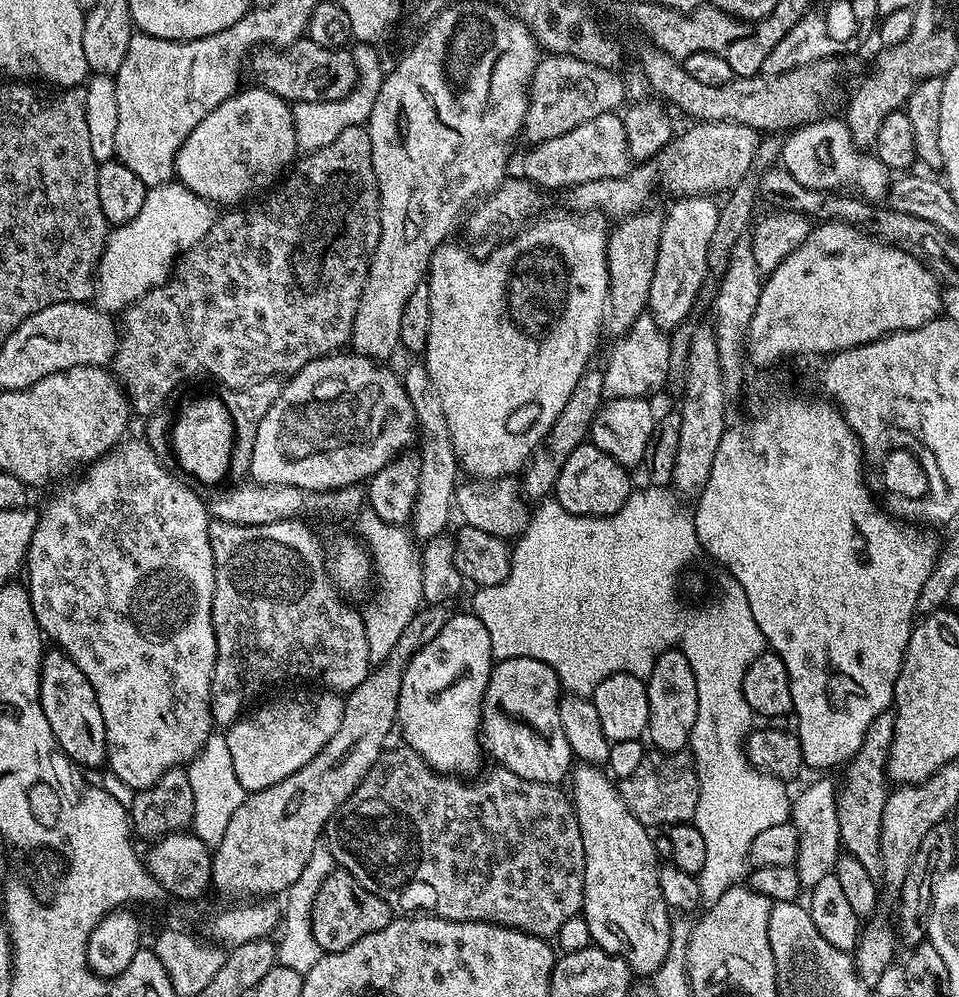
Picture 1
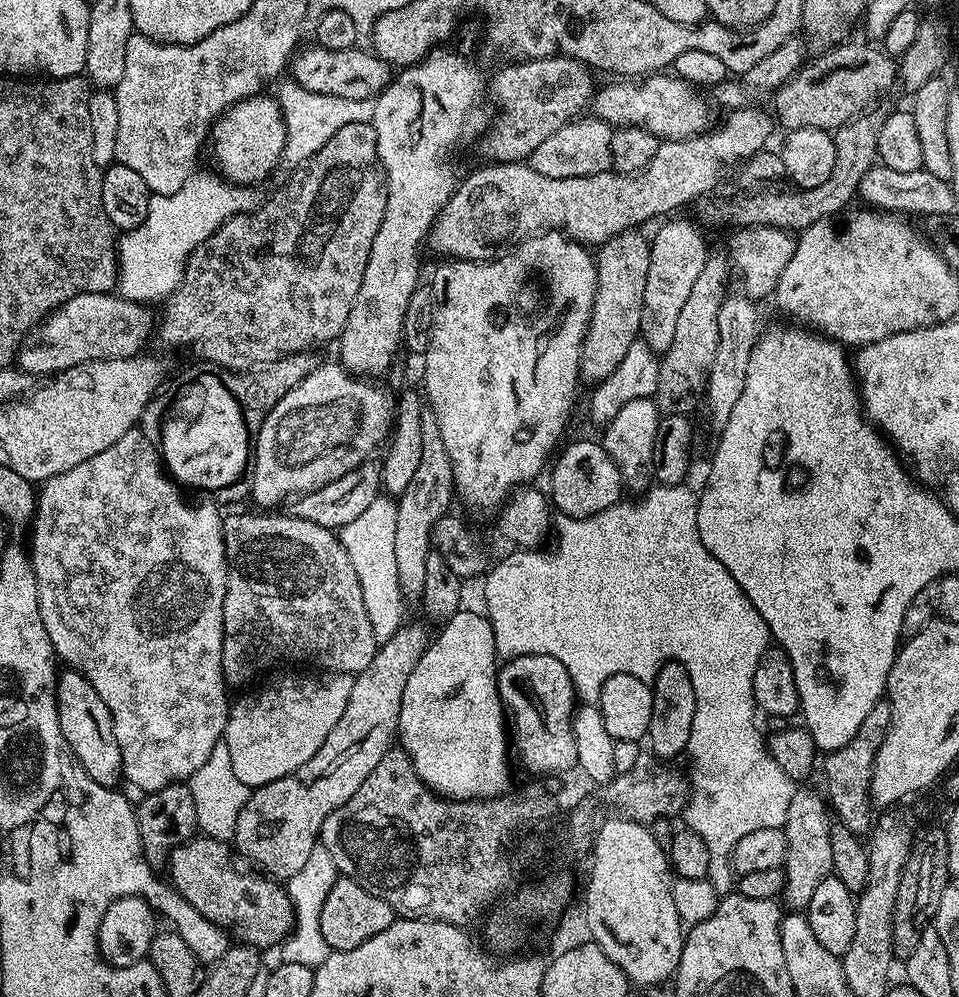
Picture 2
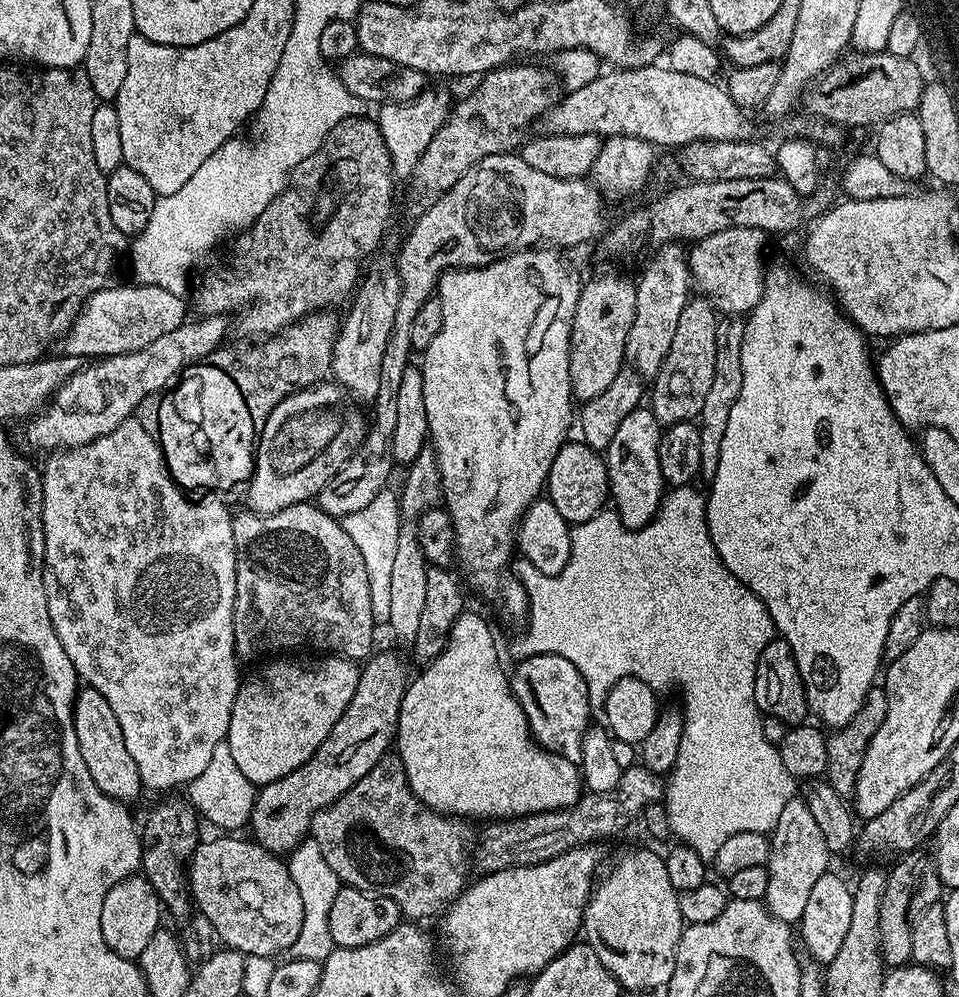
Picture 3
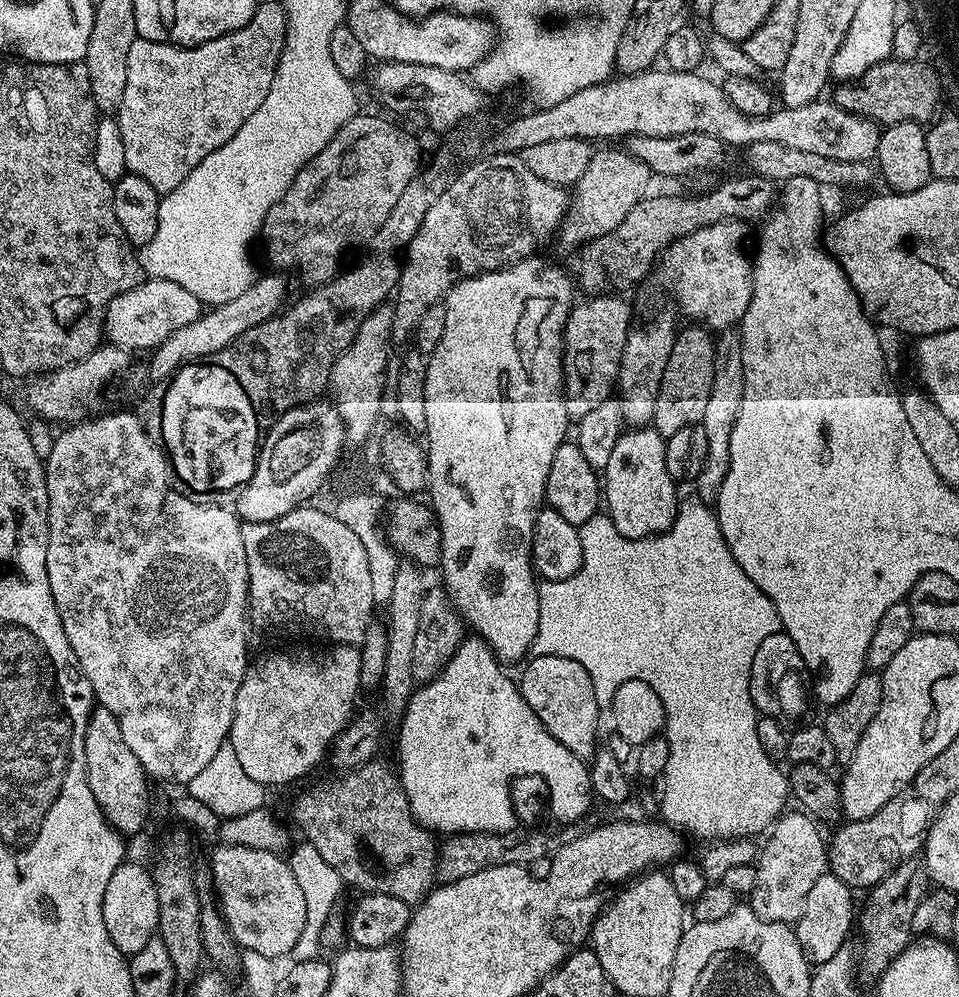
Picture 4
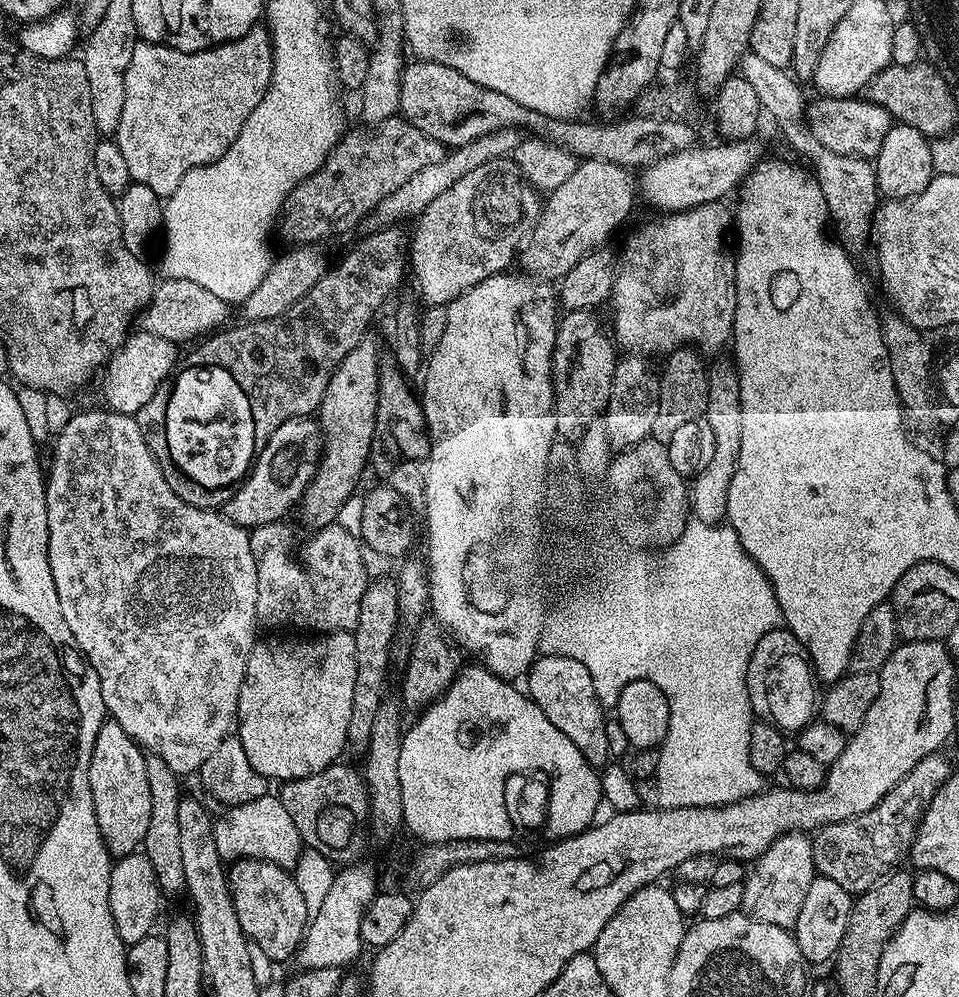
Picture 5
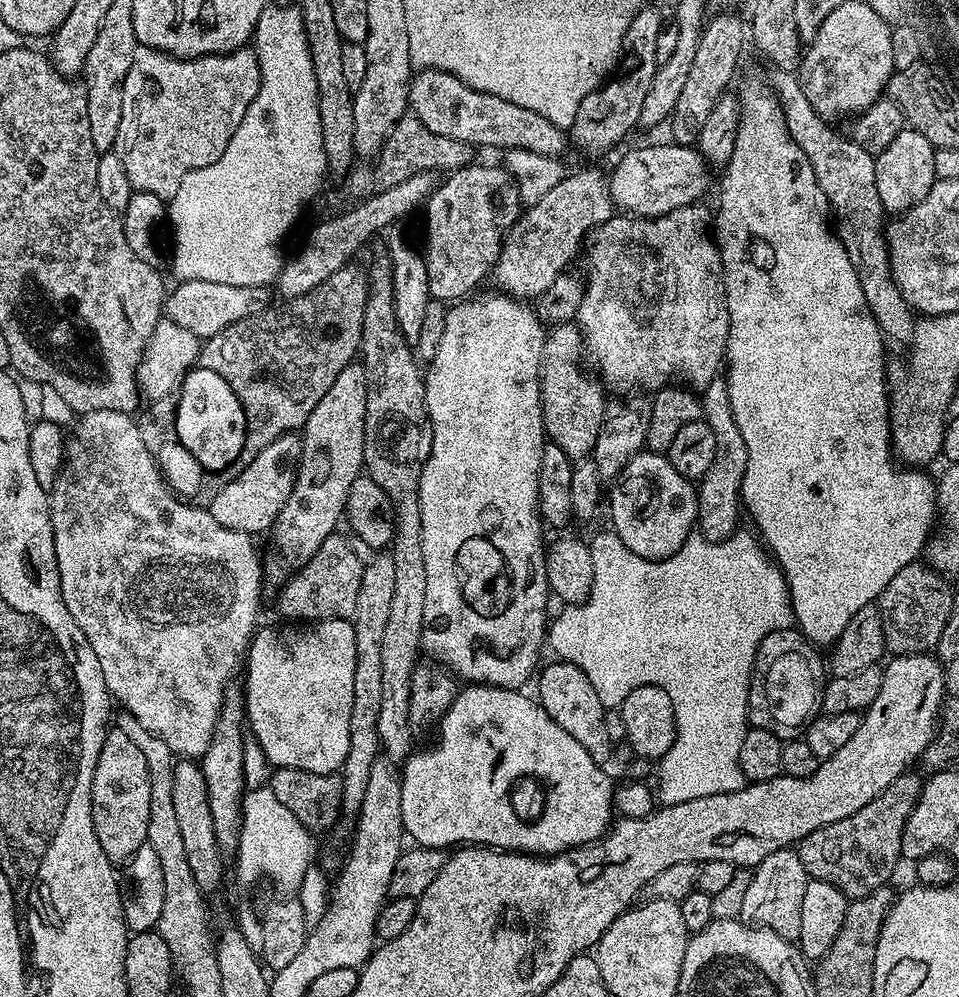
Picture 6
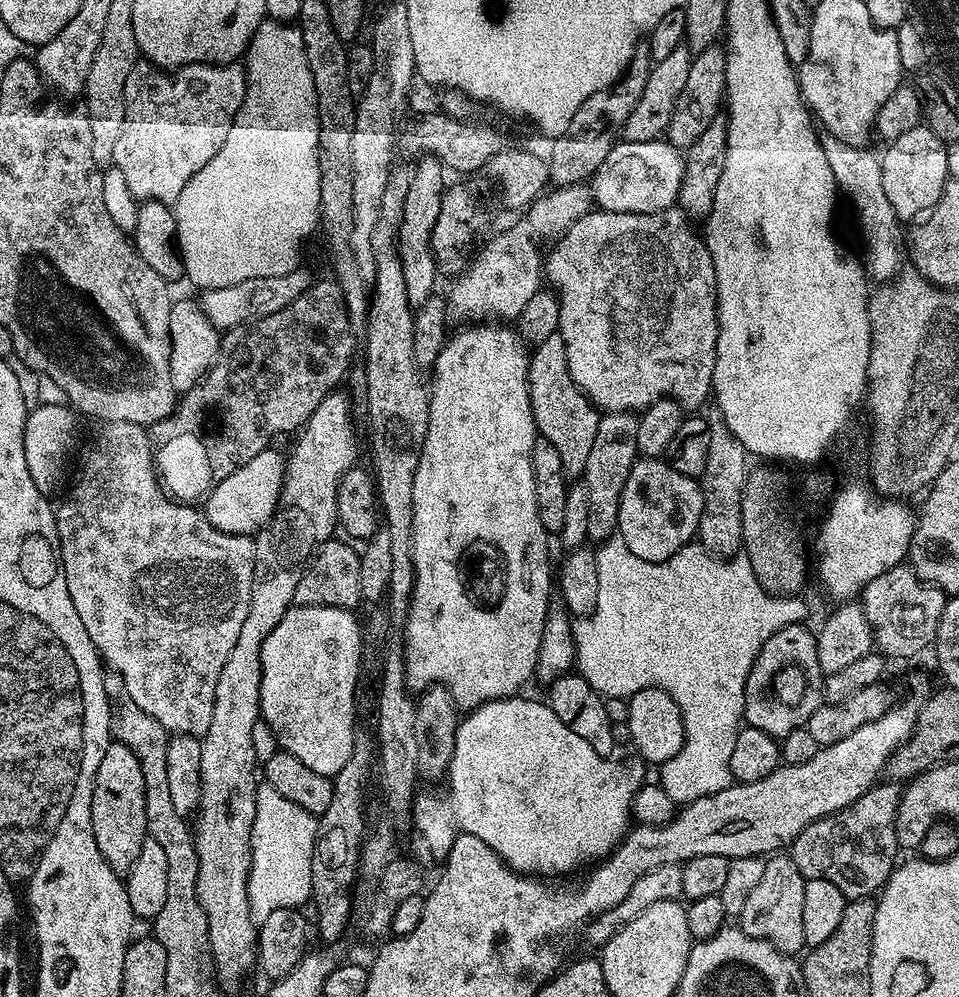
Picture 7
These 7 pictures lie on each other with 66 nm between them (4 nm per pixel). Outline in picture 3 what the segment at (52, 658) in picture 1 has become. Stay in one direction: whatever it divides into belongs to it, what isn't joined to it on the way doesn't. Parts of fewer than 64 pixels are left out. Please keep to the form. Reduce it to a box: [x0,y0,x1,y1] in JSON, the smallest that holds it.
[72,687,142,802]

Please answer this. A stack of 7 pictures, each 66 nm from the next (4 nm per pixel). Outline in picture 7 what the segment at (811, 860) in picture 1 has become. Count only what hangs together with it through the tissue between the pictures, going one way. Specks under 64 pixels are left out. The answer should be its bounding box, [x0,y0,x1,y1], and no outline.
[738,854,805,956]

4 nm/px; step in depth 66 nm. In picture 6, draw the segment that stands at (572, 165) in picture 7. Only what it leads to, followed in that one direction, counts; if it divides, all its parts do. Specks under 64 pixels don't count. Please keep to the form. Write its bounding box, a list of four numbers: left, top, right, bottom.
[570,6,665,154]

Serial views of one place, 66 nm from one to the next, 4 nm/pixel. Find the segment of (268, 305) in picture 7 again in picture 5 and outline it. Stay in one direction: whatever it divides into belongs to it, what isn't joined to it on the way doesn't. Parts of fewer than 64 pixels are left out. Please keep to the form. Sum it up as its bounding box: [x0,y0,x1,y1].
[142,278,230,342]

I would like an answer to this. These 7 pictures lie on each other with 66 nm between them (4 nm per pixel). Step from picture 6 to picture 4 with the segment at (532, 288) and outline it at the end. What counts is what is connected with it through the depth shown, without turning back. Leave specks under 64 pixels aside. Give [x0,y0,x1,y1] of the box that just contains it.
[558,147,654,249]

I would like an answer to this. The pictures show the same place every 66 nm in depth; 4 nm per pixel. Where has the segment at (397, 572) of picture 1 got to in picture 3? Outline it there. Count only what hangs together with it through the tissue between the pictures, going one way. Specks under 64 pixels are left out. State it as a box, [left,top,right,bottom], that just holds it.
[340,489,401,624]

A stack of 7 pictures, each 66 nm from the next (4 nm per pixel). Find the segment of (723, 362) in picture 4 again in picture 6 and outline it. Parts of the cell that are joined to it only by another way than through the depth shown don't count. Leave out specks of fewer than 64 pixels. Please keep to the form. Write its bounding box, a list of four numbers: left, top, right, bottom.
[698,378,746,540]

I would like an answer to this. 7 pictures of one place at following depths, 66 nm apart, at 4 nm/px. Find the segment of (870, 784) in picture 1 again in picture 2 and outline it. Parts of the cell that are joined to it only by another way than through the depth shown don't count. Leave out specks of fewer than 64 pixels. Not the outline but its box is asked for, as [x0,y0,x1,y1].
[822,702,891,834]

